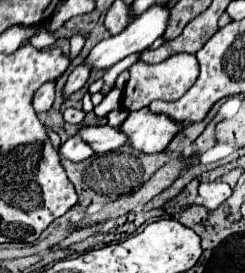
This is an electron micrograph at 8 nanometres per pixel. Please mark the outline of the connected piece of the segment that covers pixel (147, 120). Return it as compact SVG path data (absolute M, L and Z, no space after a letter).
M148 107L132 111L126 121L120 125L130 139L130 145L140 153L160 153L168 147L176 133L184 129L182 123L174 123L166 115L152 113Z

